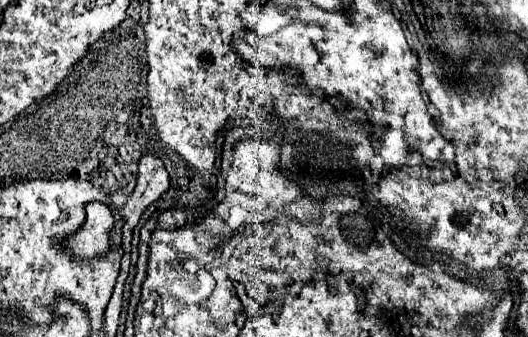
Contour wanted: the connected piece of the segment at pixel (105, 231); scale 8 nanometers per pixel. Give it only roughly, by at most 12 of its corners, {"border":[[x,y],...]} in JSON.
{"border":[[87,206],[83,228],[65,240],[73,256],[95,258],[109,250],[113,212]]}

